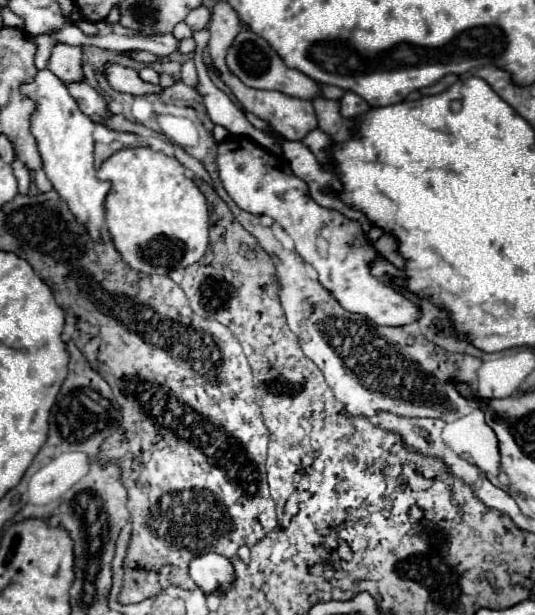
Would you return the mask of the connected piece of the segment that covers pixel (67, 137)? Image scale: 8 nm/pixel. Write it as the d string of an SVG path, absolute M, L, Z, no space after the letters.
M41 70L31 84L21 86L21 92L27 98L33 98L33 102L37 102L37 110L31 118L31 134L37 140L47 178L51 180L59 196L67 202L75 220L85 226L89 238L93 242L107 240L109 232L105 228L105 196L111 186L109 182L101 182L97 178L93 166L95 122L79 110L67 86L63 82L57 82L57 76L51 70Z

